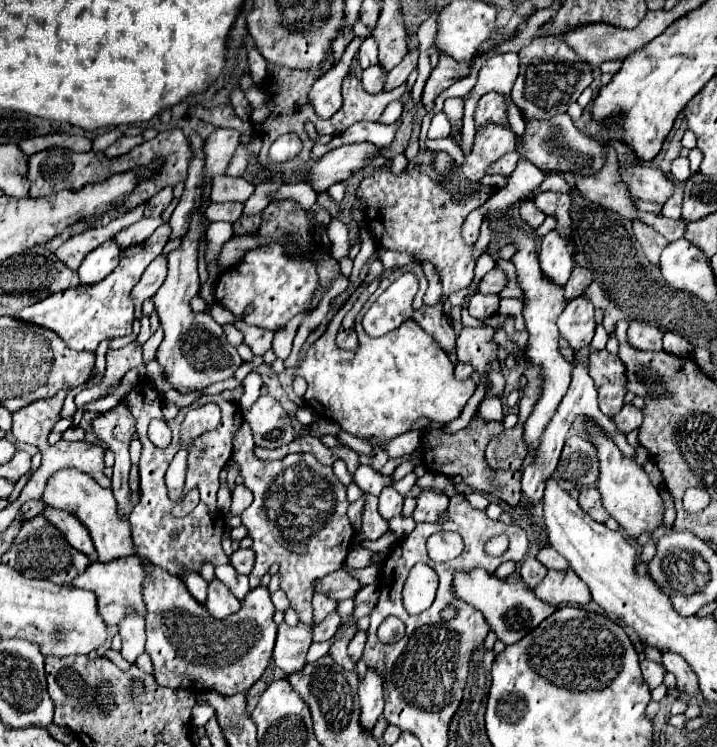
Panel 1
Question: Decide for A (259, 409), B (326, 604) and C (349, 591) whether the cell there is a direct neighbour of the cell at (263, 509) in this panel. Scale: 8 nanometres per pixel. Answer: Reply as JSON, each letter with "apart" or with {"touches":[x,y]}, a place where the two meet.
{"A":{"touches":[251,431]},"B":{"touches":[311,606]},"C":{"touches":[326,575]}}

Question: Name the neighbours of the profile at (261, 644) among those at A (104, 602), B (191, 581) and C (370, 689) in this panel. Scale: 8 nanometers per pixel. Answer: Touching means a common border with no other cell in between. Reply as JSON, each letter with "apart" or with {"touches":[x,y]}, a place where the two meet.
{"A":{"touches":[141,588]},"B":{"touches":[191,594]},"C":"apart"}

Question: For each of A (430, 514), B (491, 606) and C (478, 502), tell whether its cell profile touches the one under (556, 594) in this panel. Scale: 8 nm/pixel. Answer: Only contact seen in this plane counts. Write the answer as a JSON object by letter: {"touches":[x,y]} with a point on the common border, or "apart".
{"A":"apart","B":{"touches":[541,600]},"C":"apart"}

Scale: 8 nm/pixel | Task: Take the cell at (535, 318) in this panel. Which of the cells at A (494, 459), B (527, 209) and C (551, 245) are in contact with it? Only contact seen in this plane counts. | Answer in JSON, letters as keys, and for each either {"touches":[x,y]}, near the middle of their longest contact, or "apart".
{"A":{"touches":[522,436]},"B":{"touches":[526,227]},"C":{"touches":[541,270]}}

